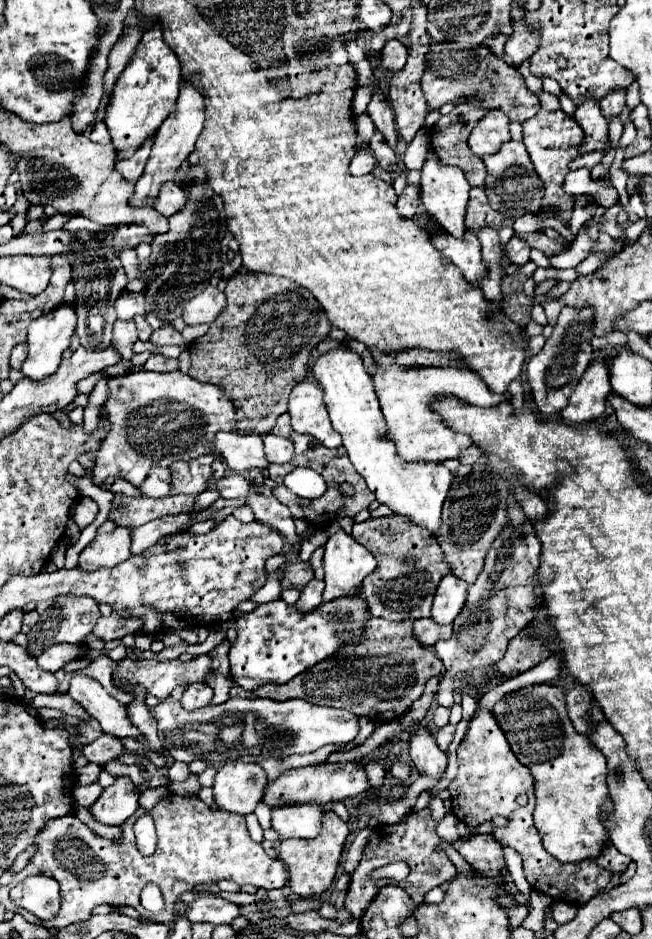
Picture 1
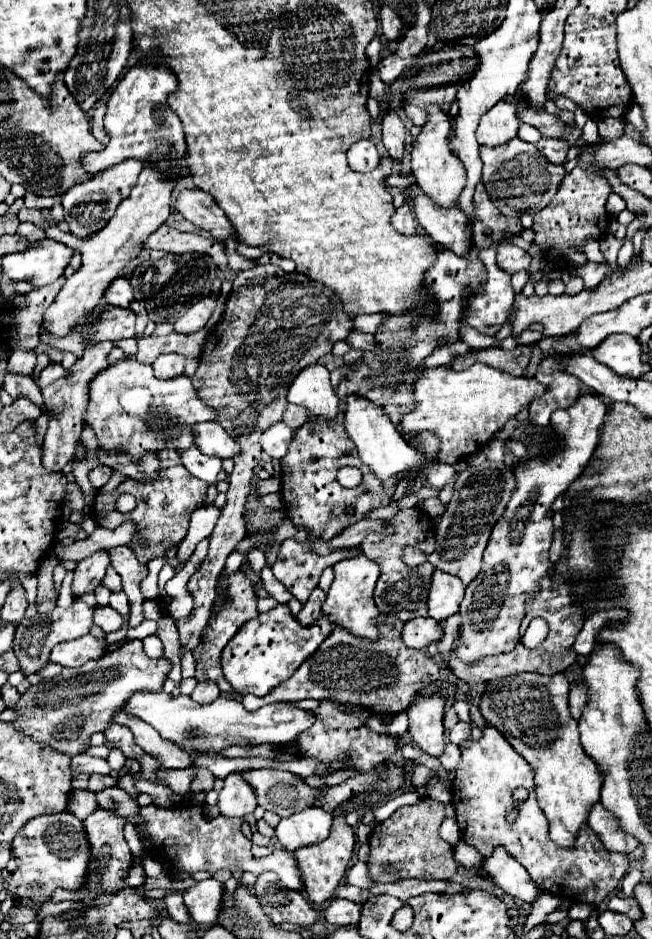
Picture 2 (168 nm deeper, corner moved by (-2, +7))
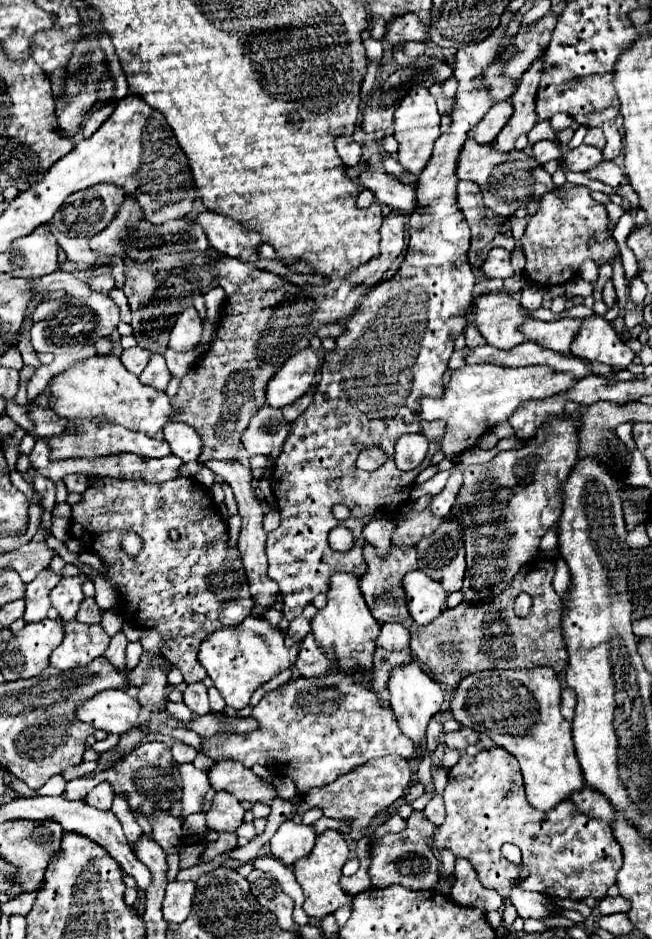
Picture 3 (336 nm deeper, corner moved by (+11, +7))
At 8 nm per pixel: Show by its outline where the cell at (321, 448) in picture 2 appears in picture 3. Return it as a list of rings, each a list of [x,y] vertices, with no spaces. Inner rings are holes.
[[[504,13],[500,27],[496,33],[492,33],[486,41],[474,45],[474,47],[462,47],[456,53],[456,69],[454,75],[458,79],[458,93],[456,93],[456,109],[452,113],[452,125],[450,133],[444,133],[436,145],[432,159],[428,167],[420,173],[416,183],[418,193],[418,205],[414,213],[410,215],[410,243],[406,259],[402,261],[396,275],[388,281],[380,281],[370,289],[370,293],[362,299],[358,309],[350,315],[350,319],[344,323],[344,333],[336,339],[336,349],[326,353],[322,363],[322,381],[316,389],[312,405],[292,423],[294,431],[290,431],[282,453],[278,455],[270,483],[272,491],[278,503],[278,511],[282,517],[282,523],[276,531],[268,533],[266,541],[266,553],[268,553],[268,575],[280,585],[280,593],[284,597],[284,617],[288,621],[296,619],[308,603],[318,593],[328,593],[330,577],[334,573],[350,573],[356,577],[362,577],[368,569],[362,547],[366,545],[366,539],[362,537],[362,529],[372,521],[380,517],[394,517],[400,507],[404,507],[410,499],[410,489],[416,483],[416,475],[430,465],[432,455],[440,449],[440,441],[444,437],[446,423],[436,421],[428,423],[420,417],[420,399],[422,397],[444,397],[444,385],[442,375],[448,369],[448,361],[454,353],[454,339],[464,331],[466,327],[466,309],[470,307],[474,295],[474,269],[470,269],[468,263],[468,247],[470,247],[470,229],[456,207],[456,161],[458,153],[462,149],[462,143],[466,139],[466,133],[488,113],[488,109],[494,105],[488,89],[482,85],[482,69],[494,63],[498,53],[502,51],[500,41],[506,31],[506,25],[514,19],[514,13]],[[406,433],[422,433],[430,441],[430,449],[426,459],[412,471],[400,471],[394,463],[394,443],[406,435]],[[366,445],[380,445],[388,461],[376,469],[376,471],[360,471],[356,467],[356,453]],[[332,505],[346,505],[350,509],[350,517],[344,519],[344,527],[348,527],[356,535],[356,547],[348,553],[332,551],[328,545],[328,533],[336,525],[340,525],[338,519],[332,517]]]

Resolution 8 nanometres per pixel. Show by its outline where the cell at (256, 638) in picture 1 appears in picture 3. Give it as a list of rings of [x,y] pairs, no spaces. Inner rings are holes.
[[[248,617],[240,625],[232,629],[220,629],[212,633],[202,645],[198,653],[200,665],[206,669],[208,677],[214,681],[214,687],[220,691],[224,701],[234,709],[244,709],[250,703],[252,693],[278,675],[284,669],[290,669],[298,657],[300,645],[286,647],[284,633],[272,627],[266,619]]]

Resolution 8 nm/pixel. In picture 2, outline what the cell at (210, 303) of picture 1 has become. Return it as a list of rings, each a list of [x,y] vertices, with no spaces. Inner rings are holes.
[[[207,295],[201,297],[199,301],[195,301],[175,323],[175,331],[177,333],[193,333],[205,327],[205,323],[209,321],[213,309],[217,307],[217,297],[215,295]]]

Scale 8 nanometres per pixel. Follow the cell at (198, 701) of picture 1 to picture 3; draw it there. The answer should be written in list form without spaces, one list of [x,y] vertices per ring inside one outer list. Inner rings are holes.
[[[192,683],[184,689],[184,703],[190,707],[190,711],[194,715],[206,715],[210,713],[210,705],[208,705],[208,693],[204,683]]]

